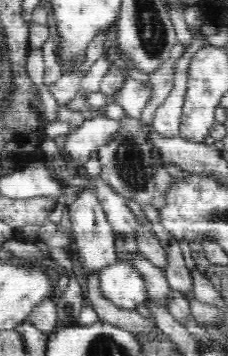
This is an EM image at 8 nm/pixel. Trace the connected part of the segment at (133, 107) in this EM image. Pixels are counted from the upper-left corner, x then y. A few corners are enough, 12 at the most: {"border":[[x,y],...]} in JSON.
{"border":[[126,77],[109,99],[140,118],[152,84]]}

